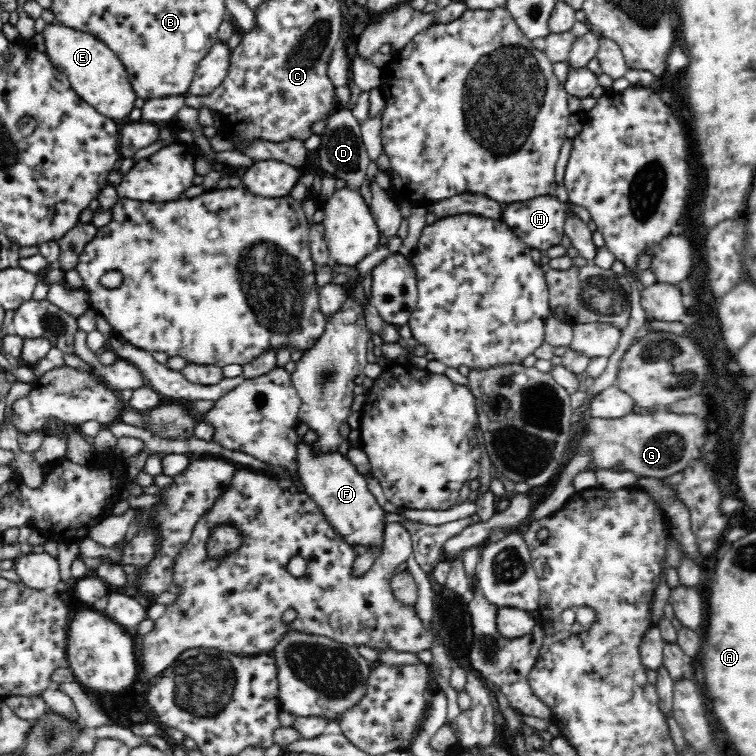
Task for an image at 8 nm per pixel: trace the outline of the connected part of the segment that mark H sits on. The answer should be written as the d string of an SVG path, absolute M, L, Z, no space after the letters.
M542 194L536 196L536 198L502 204L500 216L498 216L502 219L502 222L512 229L514 235L522 239L529 247L537 248L539 251L546 251L551 246L560 244L567 217L565 203L560 202L556 195L550 194Z

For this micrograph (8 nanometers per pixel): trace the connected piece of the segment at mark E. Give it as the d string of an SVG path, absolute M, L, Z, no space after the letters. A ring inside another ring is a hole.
M56 20L46 24L41 33L46 47L44 54L56 70L67 76L73 90L80 97L104 116L115 120L129 116L136 95L128 81L124 63L104 42L86 30L72 29Z

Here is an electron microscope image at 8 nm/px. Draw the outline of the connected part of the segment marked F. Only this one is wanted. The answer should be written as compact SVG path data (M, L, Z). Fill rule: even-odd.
M297 434L294 443L294 467L299 482L303 485L303 491L319 504L332 526L342 535L348 535L348 539L356 544L365 544L368 547L382 544L385 527L383 509L368 490L364 475L358 472L347 455L344 456L338 450L321 450L315 443L304 442L303 437L298 437Z

